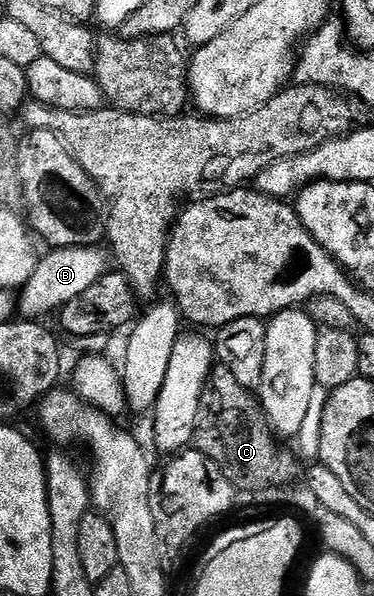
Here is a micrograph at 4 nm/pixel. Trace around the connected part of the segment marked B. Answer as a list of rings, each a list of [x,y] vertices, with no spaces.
[[[102,247],[93,248],[51,248],[46,254],[40,255],[39,265],[33,270],[33,278],[29,278],[29,282],[23,285],[17,296],[17,308],[24,317],[27,318],[47,318],[52,314],[58,313],[66,304],[73,302],[73,298],[77,298],[85,290],[89,290],[89,286],[93,286],[93,282],[97,282],[109,271],[109,256]]]

